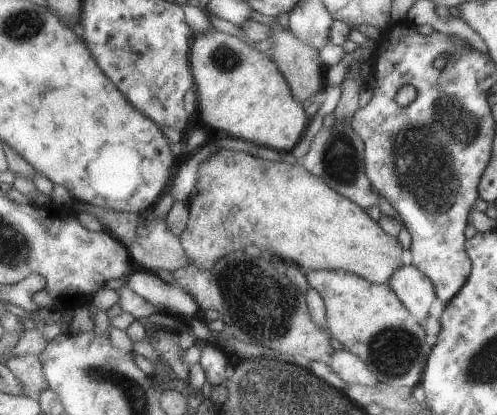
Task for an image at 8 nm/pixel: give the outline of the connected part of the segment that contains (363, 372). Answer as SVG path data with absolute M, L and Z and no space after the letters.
M347 349L334 350L325 360L344 382L365 387L375 387L379 382L365 362Z

